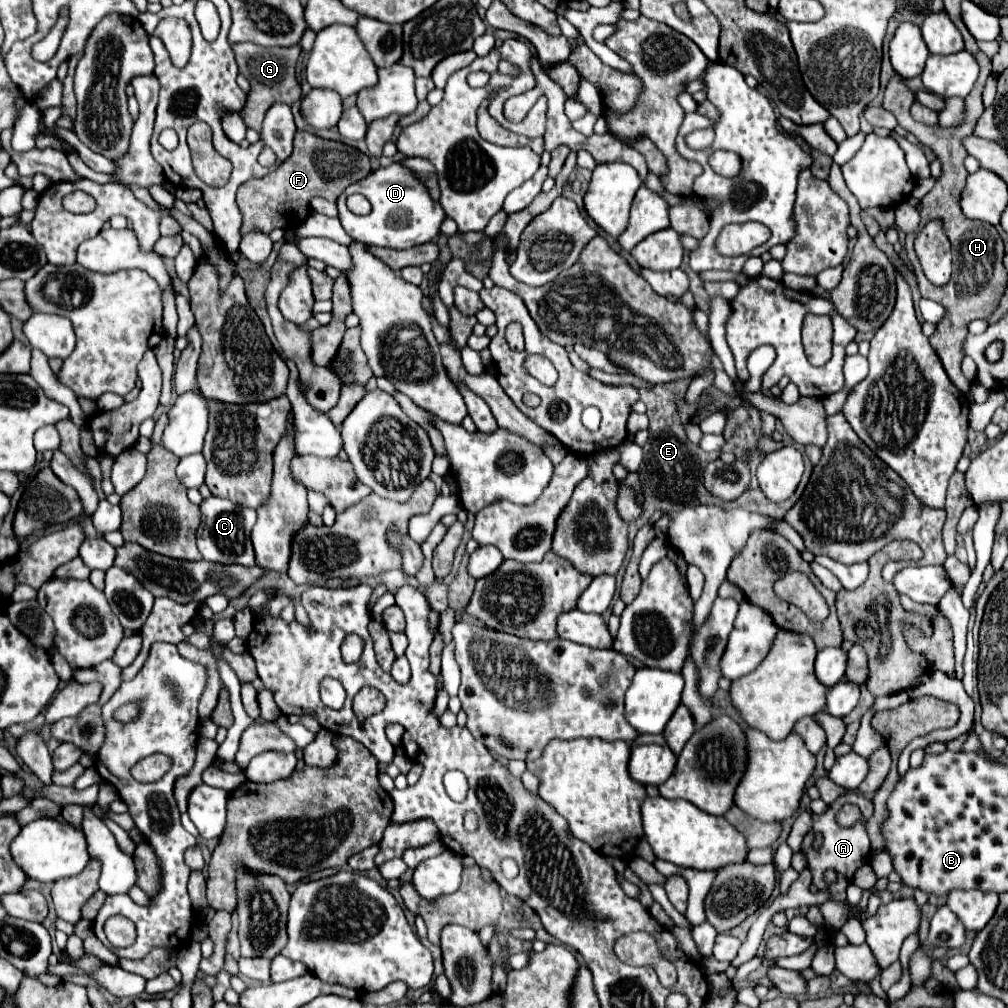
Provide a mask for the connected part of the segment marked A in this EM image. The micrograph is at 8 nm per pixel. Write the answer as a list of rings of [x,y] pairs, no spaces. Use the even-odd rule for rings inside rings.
[[[850,792],[850,794],[846,794],[846,796],[842,796],[842,798],[838,798],[824,814],[820,814],[820,816],[814,816],[814,828],[812,828],[812,832],[804,838],[804,842],[802,842],[802,852],[806,854],[806,858],[808,858],[808,868],[810,868],[810,872],[812,872],[812,882],[818,886],[818,890],[828,890],[828,888],[832,888],[828,882],[824,882],[824,872],[826,870],[834,870],[836,874],[838,874],[838,878],[836,878],[836,882],[834,882],[834,900],[846,900],[846,886],[852,882],[852,876],[854,876],[854,872],[864,864],[864,860],[868,862],[868,858],[870,858],[870,840],[868,840],[868,834],[866,834],[866,828],[864,828],[864,822],[860,822],[860,824],[856,824],[856,826],[852,826],[852,828],[842,828],[840,824],[836,824],[836,814],[840,812],[840,808],[846,804],[846,802],[850,802],[850,804],[856,804],[860,810],[862,810],[862,816],[864,816],[864,820],[868,820],[870,818],[870,814],[874,812],[874,806],[872,806],[872,800],[868,800],[866,796],[862,796],[860,792]],[[816,834],[822,834],[822,846],[816,850],[814,848],[814,836]]]

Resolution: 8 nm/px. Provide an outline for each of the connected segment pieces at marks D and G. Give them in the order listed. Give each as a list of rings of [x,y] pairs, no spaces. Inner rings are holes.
[[[390,164],[380,166],[374,170],[368,178],[362,182],[356,182],[348,186],[342,196],[338,198],[338,210],[340,210],[340,222],[344,230],[356,240],[366,246],[388,246],[398,250],[414,248],[420,244],[430,242],[440,234],[440,226],[446,218],[446,212],[442,210],[440,202],[434,202],[430,198],[430,192],[420,182],[418,176],[414,176],[414,170],[402,166],[402,164]],[[350,194],[362,194],[370,200],[372,212],[368,216],[356,216],[346,208],[346,198]]]
[[[234,44],[232,50],[236,54],[236,64],[240,68],[240,74],[244,74],[252,84],[252,90],[250,90],[248,100],[246,100],[246,108],[242,112],[242,118],[244,118],[248,128],[252,128],[260,134],[262,132],[262,120],[264,120],[264,116],[272,104],[282,102],[282,104],[292,106],[302,96],[302,88],[300,88],[300,82],[296,78],[296,62],[300,58],[302,48],[300,46],[266,48],[266,46],[258,46],[258,44]]]

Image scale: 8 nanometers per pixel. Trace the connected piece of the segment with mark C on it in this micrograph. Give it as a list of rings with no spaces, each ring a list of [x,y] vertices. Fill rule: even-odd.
[[[210,496],[200,504],[200,526],[198,526],[198,550],[204,560],[218,562],[218,564],[244,564],[254,566],[254,550],[250,542],[252,526],[256,524],[256,510],[240,508],[226,498]]]

